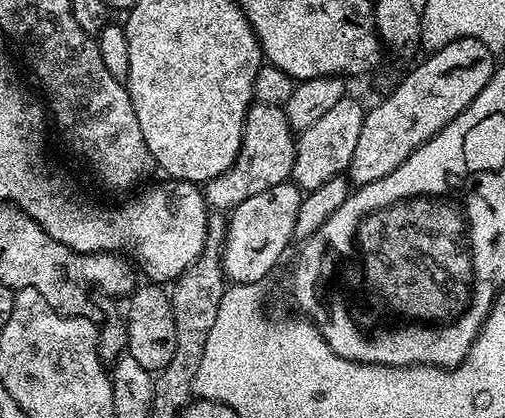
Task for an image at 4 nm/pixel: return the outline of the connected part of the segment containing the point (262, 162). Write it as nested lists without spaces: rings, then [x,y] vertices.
[[[252,103],[245,118],[241,150],[229,166],[217,178],[206,181],[205,199],[212,209],[236,208],[245,198],[253,198],[253,194],[267,192],[273,186],[286,184],[291,180],[291,171],[295,161],[295,142],[297,136],[287,121],[287,113],[280,105]]]

